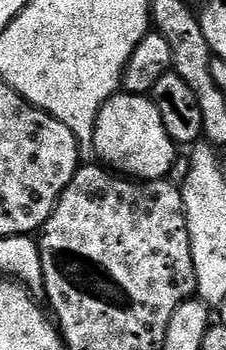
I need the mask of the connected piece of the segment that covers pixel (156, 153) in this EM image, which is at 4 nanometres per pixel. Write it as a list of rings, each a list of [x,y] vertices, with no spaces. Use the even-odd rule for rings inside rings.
[[[125,91],[111,96],[101,106],[93,142],[95,156],[103,159],[100,161],[108,169],[138,181],[170,177],[177,155],[177,145],[169,138],[169,130],[165,130],[165,122],[161,122],[161,114],[150,95],[135,96]]]

